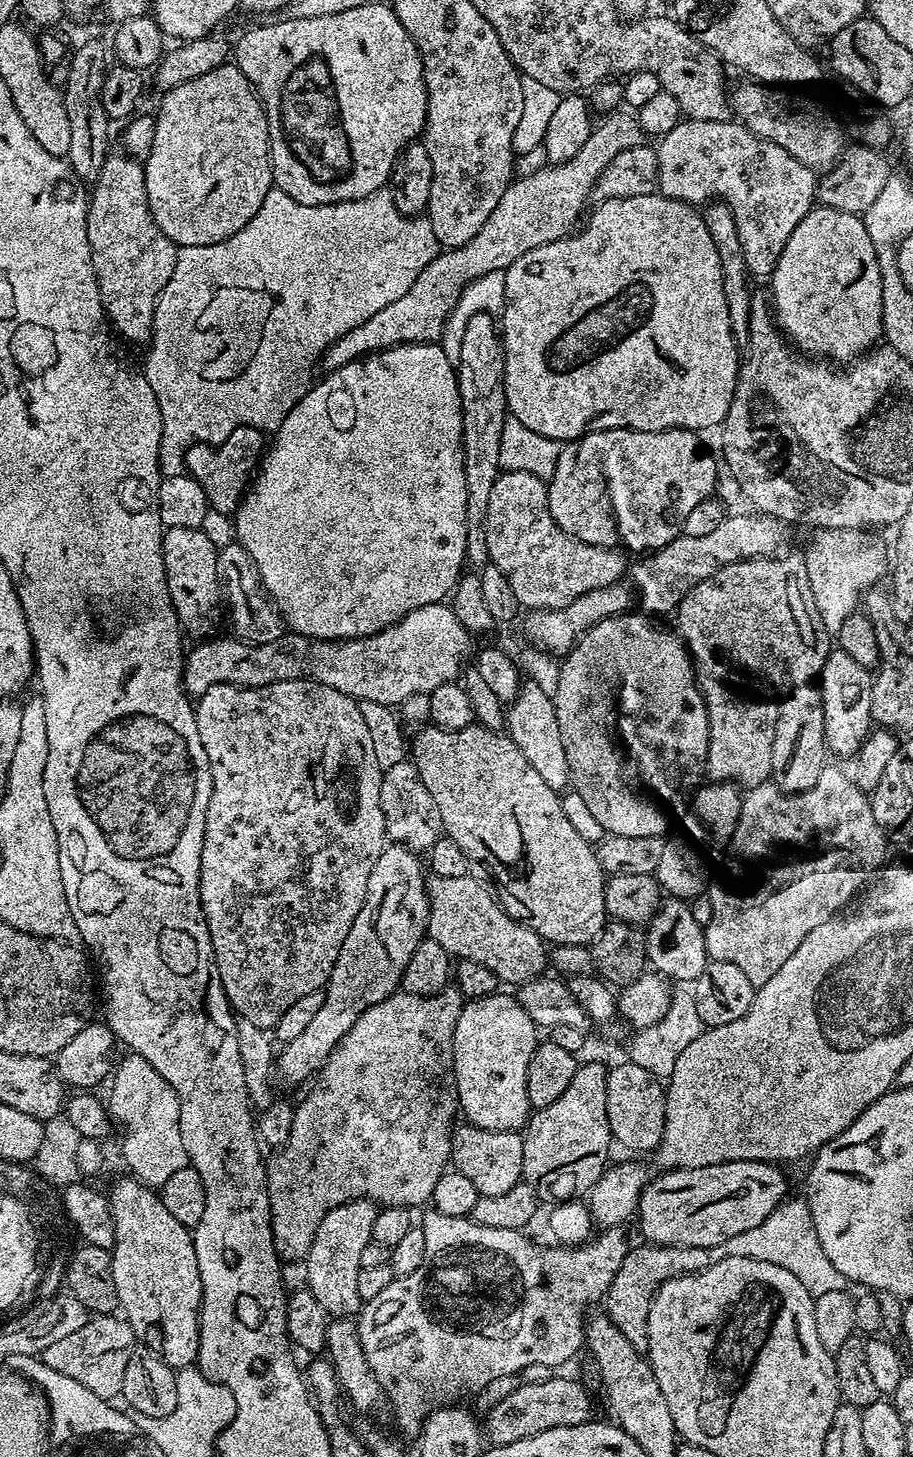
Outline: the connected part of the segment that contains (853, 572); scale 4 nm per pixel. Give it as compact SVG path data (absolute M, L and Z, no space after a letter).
M830 528L817 531L813 536L816 537L803 557L806 574L810 574L814 606L818 606L822 622L826 622L826 630L830 634L838 634L842 630L842 622L861 607L866 593L877 587L876 583L884 572L884 548L872 537L875 535L864 530Z

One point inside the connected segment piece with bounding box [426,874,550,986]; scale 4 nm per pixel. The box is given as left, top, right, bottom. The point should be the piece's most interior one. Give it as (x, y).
(464, 918)

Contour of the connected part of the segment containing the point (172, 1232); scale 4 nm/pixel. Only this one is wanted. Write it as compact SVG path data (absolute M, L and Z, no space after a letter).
M124 1174L106 1192L109 1210L112 1212L114 1242L111 1248L114 1290L118 1290L119 1311L123 1319L138 1334L147 1328L156 1328L160 1335L160 1357L174 1369L191 1368L200 1359L200 1303L202 1302L202 1278L198 1274L198 1258L192 1245L192 1232L166 1206L159 1195L145 1184Z

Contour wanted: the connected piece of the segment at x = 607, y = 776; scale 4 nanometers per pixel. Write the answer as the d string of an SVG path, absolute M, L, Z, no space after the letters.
M632 610L619 616L608 616L602 622L588 629L577 640L571 650L563 657L558 678L558 690L552 697L558 718L558 730L562 734L562 746L566 746L566 762L571 787L586 801L586 806L593 812L594 818L602 822L605 833L614 836L629 836L630 838L646 838L647 836L664 836L667 828L674 824L672 812L680 814L685 811L690 797L701 787L706 776L708 762L708 743L710 742L710 726L708 711L704 705L704 696L696 685L696 671L692 668L692 657L688 648L675 631L667 632L655 624L653 617Z

